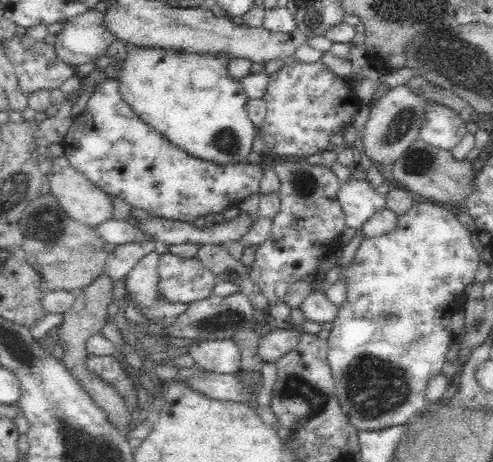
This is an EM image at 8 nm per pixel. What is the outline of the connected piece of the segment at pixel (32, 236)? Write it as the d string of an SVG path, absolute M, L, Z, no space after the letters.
M51 191L30 200L21 215L19 228L23 234L22 248L27 262L44 277L45 290L71 290L79 294L82 288L104 272L109 255L104 249L106 242L94 227L69 218Z

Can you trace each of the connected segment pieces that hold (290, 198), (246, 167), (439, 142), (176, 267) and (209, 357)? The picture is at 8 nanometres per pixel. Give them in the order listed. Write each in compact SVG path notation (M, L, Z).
M291 159L271 160L280 180L278 191L281 210L274 216L268 240L256 248L249 267L252 280L266 296L268 306L284 303L288 287L300 280L312 281L319 263L335 250L338 237L345 227L345 215L337 194L341 182L331 168L308 163L292 163Z
M106 79L96 86L83 112L70 124L61 146L68 162L104 192L124 199L134 209L189 223L209 213L222 213L227 206L244 202L250 194L258 192L264 170L263 163L252 164L248 159L241 163L218 165L188 155L132 110L122 98L117 79Z
M443 104L427 110L419 131L419 138L424 142L448 151L468 132L467 122Z
M171 249L159 255L159 285L165 302L194 302L212 293L218 278L197 258L176 254Z
M232 338L201 341L187 346L180 352L190 352L206 371L218 374L234 374L241 370L241 352Z

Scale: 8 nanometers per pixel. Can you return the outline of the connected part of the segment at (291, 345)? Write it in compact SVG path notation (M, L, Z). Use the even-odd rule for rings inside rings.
M289 326L264 333L260 337L257 348L258 356L265 363L275 363L279 358L297 347L301 334L302 331L299 328Z

